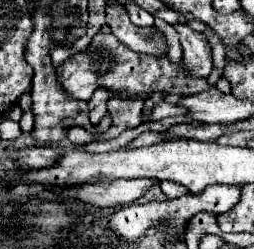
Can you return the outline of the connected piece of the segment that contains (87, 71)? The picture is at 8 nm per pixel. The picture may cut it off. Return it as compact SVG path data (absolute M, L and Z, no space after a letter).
M96 33L92 43L84 53L74 55L58 67L58 79L74 99L88 101L98 87L108 87L112 91L130 91L136 95L152 95L156 91L178 93L178 95L194 95L208 87L206 79L194 79L188 75L184 65L174 65L168 57L152 57L134 53L130 47L122 45L112 33Z

